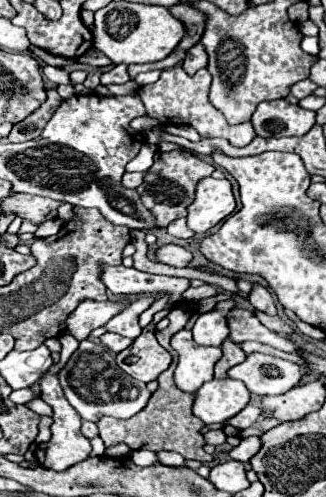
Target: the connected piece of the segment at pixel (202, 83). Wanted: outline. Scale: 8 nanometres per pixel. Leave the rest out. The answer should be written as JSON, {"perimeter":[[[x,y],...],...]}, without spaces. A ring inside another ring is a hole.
{"perimeter":[[[176,65],[172,69],[164,69],[156,83],[140,87],[138,97],[142,99],[146,113],[150,117],[154,117],[156,121],[160,121],[162,125],[164,123],[184,123],[184,125],[194,127],[200,133],[200,137],[222,137],[222,139],[228,139],[234,147],[248,145],[256,137],[252,123],[246,121],[246,123],[240,123],[240,125],[230,125],[220,115],[220,111],[216,111],[208,101],[210,81],[212,81],[212,77],[210,77],[208,69],[200,69],[194,75],[188,75],[182,67]]]}

